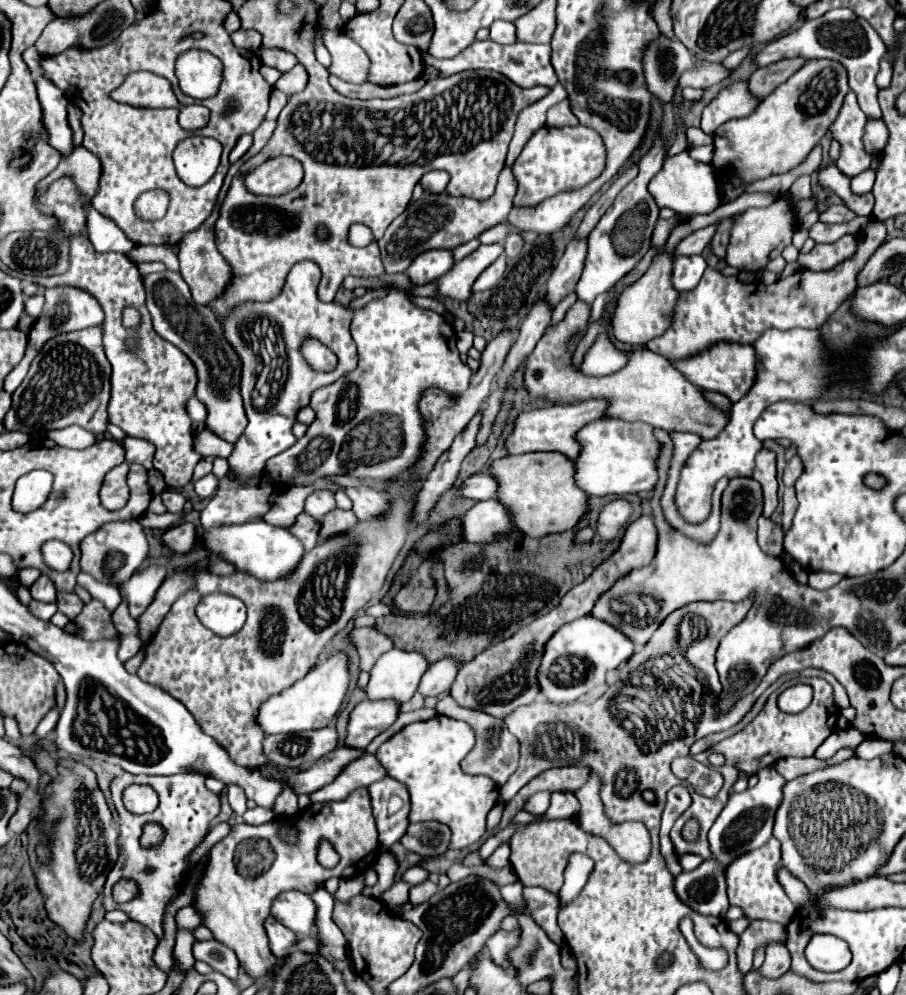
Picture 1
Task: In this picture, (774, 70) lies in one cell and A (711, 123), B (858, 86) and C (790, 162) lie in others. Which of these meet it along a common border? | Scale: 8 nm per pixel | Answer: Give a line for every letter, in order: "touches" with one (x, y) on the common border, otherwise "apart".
A: touches (751, 91)
B: touches (784, 59)
C: touches (785, 80)

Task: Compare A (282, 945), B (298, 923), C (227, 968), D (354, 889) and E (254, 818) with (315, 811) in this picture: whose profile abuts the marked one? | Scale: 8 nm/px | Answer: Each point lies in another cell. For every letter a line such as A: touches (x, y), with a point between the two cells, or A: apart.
A: touches (268, 939)
B: touches (284, 891)
C: touches (230, 950)
D: touches (350, 877)
E: touches (258, 825)

